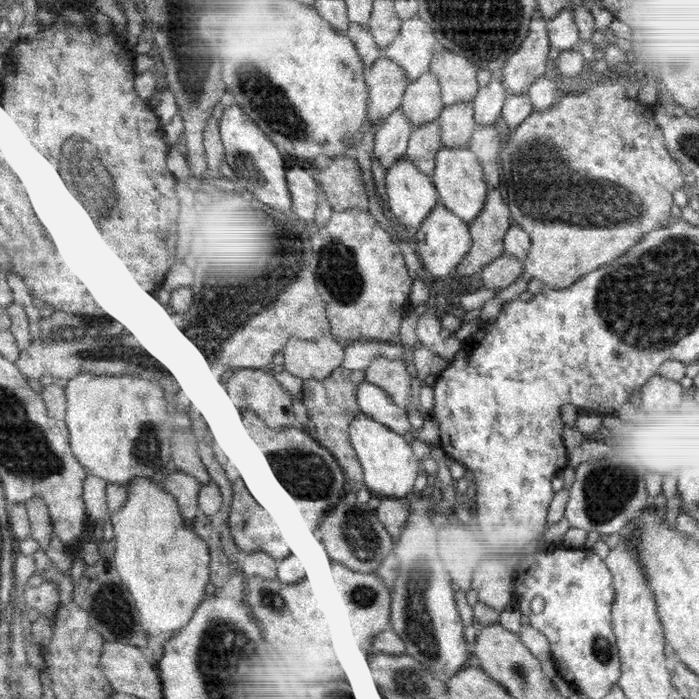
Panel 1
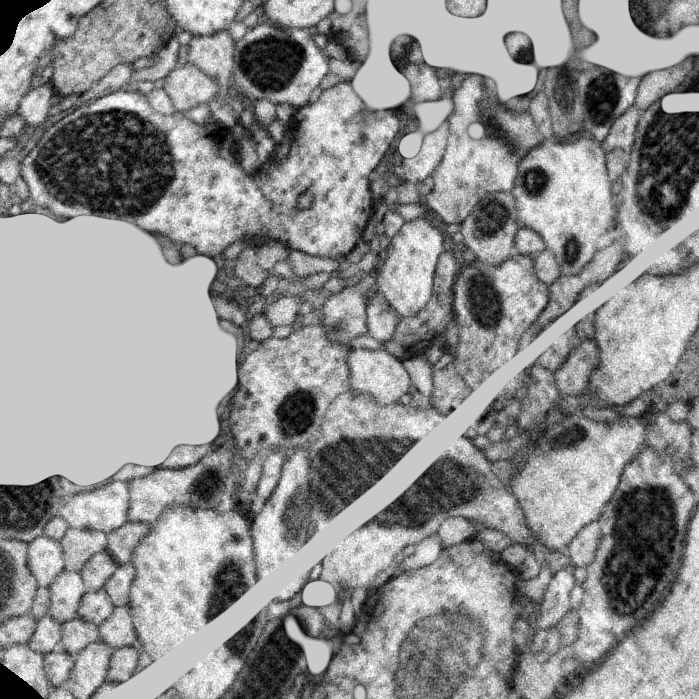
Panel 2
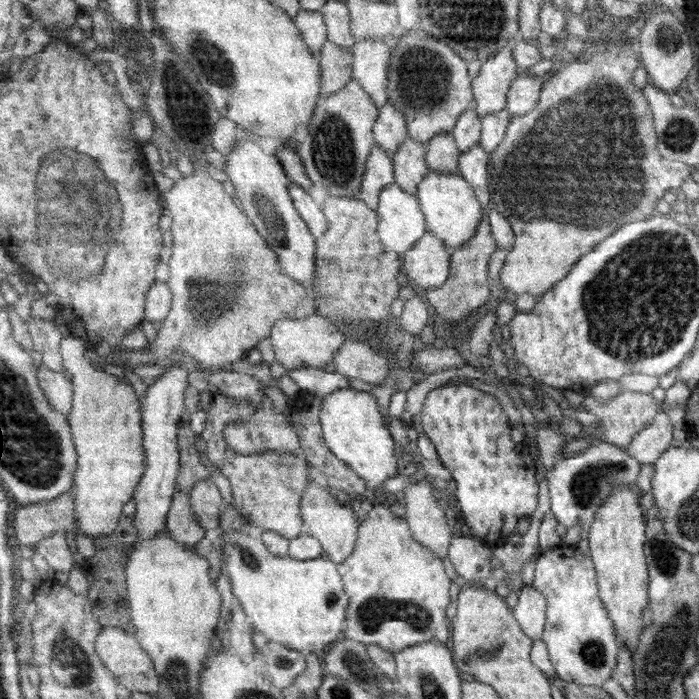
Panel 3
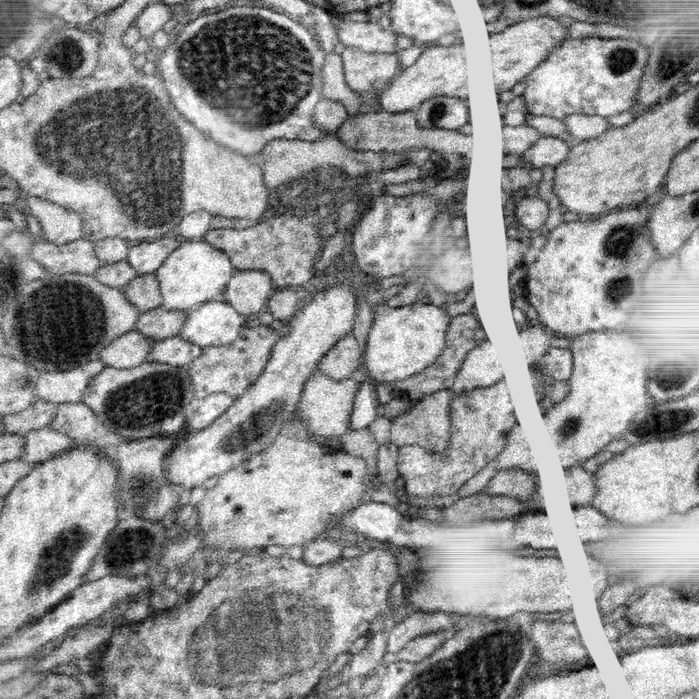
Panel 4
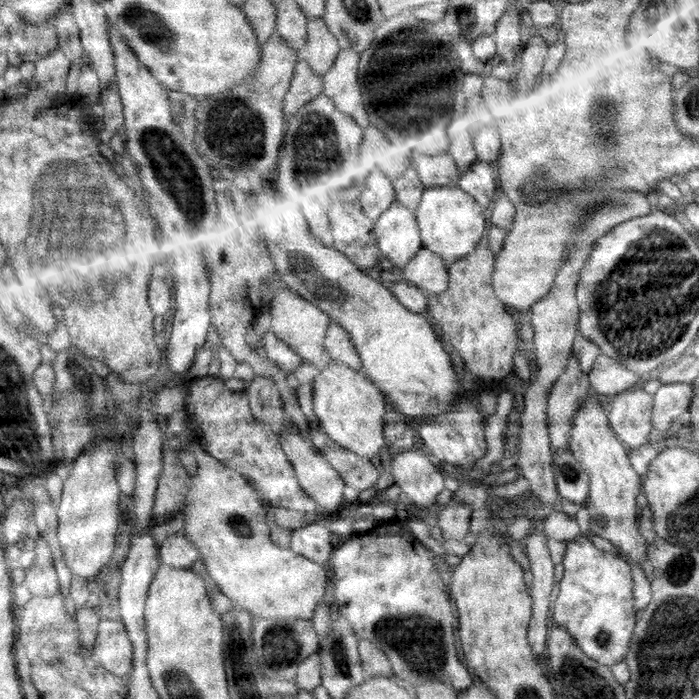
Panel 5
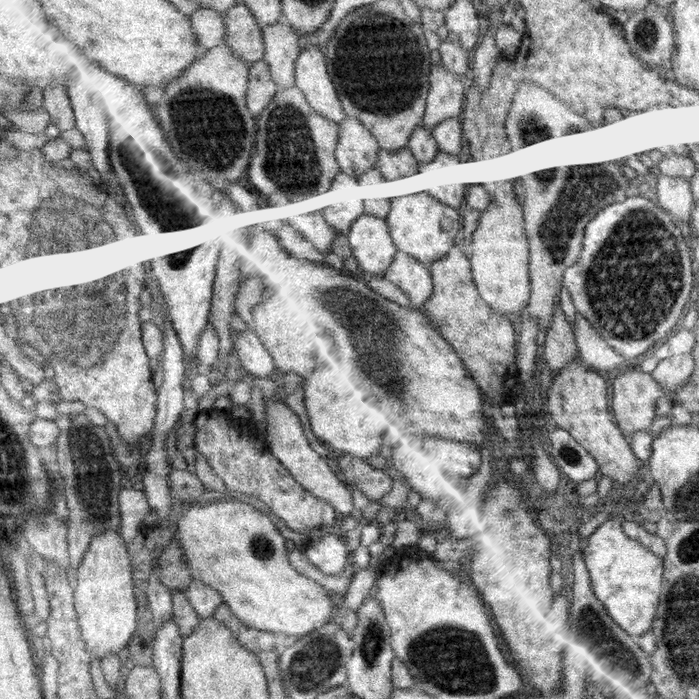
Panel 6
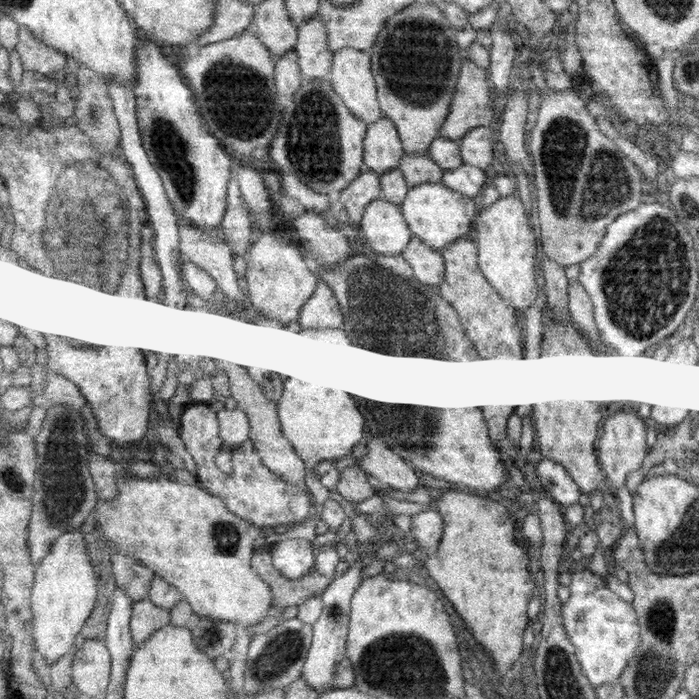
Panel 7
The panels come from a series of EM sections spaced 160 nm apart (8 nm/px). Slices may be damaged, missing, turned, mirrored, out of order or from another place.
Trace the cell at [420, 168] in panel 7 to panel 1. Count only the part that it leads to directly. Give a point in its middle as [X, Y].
[458, 123]

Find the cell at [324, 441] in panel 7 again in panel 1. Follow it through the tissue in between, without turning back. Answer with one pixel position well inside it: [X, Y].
[390, 468]

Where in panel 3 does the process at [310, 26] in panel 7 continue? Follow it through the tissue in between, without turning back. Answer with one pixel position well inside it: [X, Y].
[338, 17]

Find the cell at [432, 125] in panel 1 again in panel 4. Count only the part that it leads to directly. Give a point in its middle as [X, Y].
[158, 322]

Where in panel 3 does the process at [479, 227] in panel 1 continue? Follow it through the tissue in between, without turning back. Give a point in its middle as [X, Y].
[468, 290]

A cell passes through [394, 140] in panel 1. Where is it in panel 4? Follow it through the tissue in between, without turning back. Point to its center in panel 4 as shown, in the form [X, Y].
[176, 349]

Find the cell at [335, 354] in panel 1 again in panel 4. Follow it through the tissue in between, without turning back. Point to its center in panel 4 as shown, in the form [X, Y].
[326, 403]

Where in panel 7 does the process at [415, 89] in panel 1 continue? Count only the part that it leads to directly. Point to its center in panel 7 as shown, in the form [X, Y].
[384, 151]

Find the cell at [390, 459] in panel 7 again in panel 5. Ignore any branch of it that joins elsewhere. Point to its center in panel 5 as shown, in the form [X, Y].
[415, 475]

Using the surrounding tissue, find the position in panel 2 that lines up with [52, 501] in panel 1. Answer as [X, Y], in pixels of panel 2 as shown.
[659, 470]

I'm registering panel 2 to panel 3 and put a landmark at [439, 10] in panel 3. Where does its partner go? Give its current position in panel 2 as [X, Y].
[31, 505]

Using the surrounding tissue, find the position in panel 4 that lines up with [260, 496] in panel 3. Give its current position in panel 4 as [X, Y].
[498, 419]

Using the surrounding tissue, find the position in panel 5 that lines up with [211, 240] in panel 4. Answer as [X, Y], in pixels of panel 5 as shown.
[486, 236]

